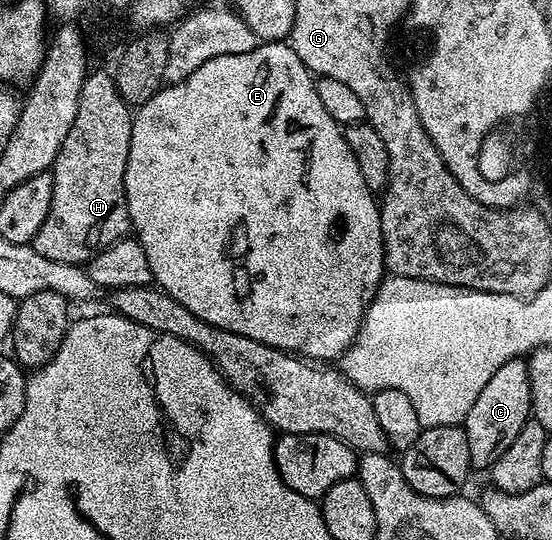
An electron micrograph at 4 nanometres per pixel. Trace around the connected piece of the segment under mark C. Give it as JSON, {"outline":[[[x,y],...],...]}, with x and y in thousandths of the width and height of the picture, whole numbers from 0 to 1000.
{"outline":[[[938,663],[926,670],[911,670],[904,685],[875,715],[868,737],[861,737],[861,752],[853,752],[839,791],[846,804],[846,826],[853,831],[857,867],[891,869],[895,856],[933,819],[940,796],[962,774],[966,746],[962,744],[962,700],[958,678],[949,665]]]}

